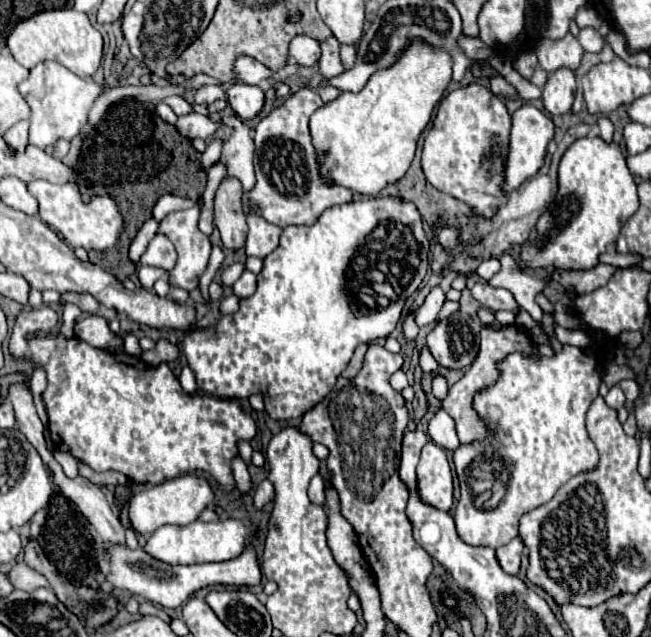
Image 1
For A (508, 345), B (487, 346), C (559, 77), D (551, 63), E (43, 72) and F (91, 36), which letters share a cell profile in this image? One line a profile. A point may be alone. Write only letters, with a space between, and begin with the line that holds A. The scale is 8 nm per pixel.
A B
C
D
E
F

